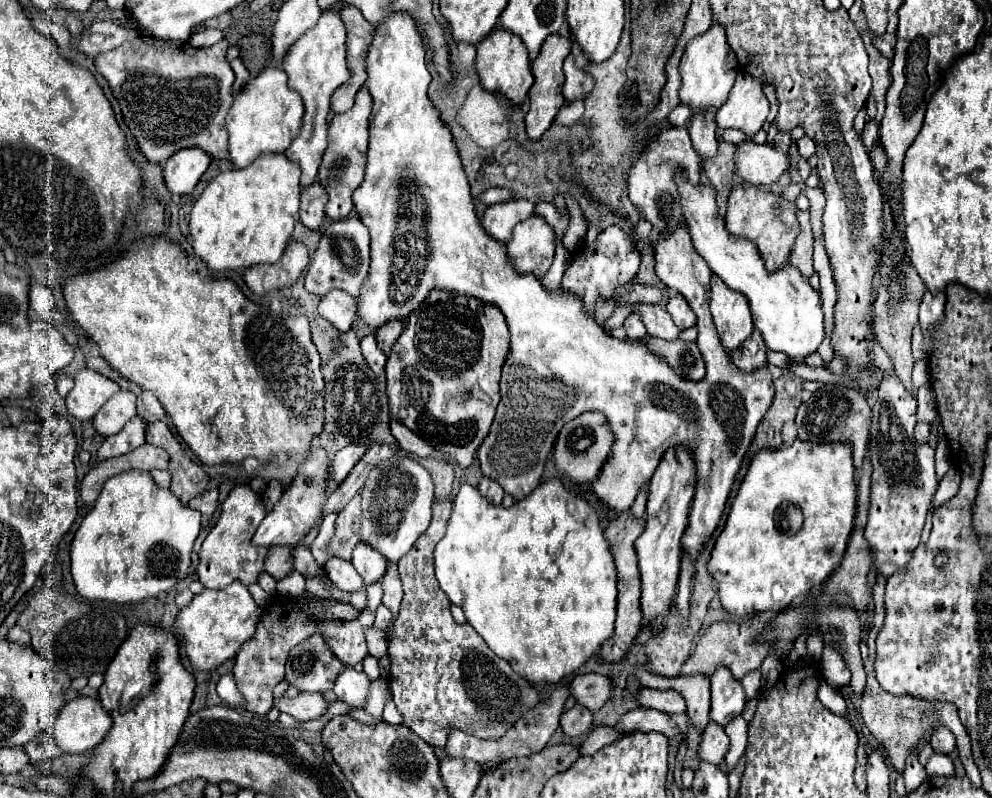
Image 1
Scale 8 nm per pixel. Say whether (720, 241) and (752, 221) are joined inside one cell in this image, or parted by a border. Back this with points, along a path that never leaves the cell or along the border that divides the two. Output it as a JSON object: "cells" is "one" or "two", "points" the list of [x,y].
{"cells":"two","points":[[723,219],[725,228],[731,236],[751,239],[757,245],[759,254],[770,273],[778,272],[781,268],[788,265]]}

